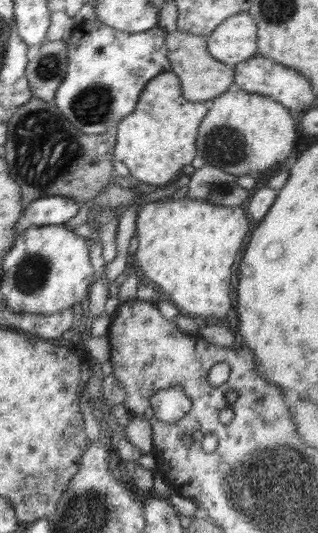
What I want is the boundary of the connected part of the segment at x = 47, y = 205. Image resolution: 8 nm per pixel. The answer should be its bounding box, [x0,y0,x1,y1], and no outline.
[23,197,80,226]

